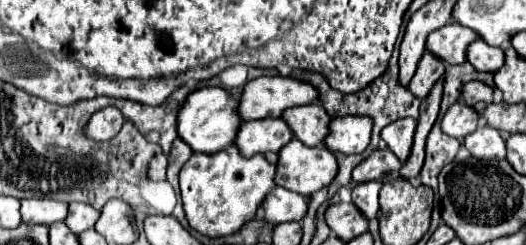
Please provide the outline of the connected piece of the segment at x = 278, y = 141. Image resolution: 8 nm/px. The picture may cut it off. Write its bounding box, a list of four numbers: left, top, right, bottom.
[235,119,293,157]

